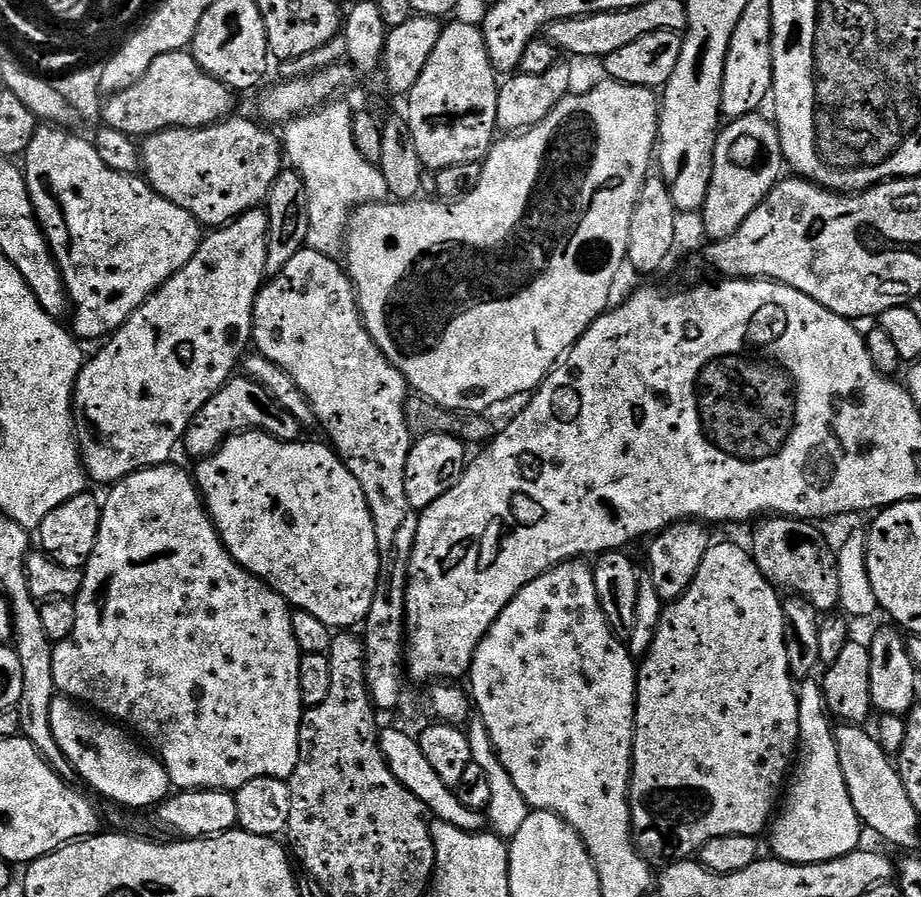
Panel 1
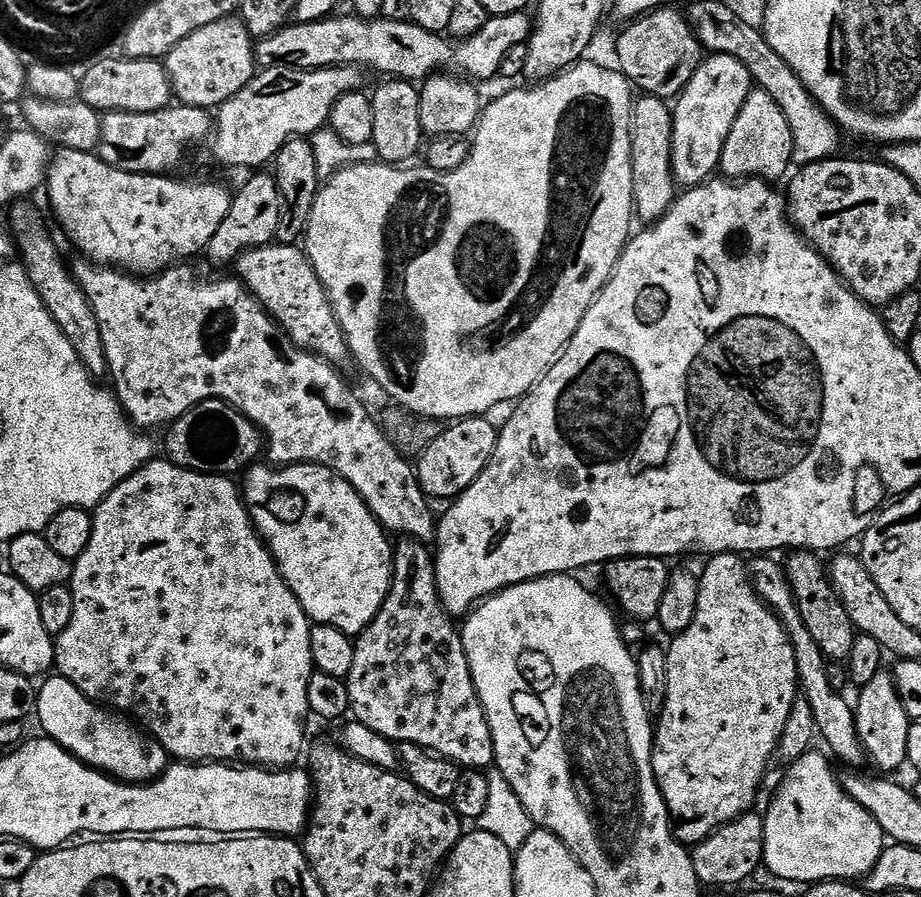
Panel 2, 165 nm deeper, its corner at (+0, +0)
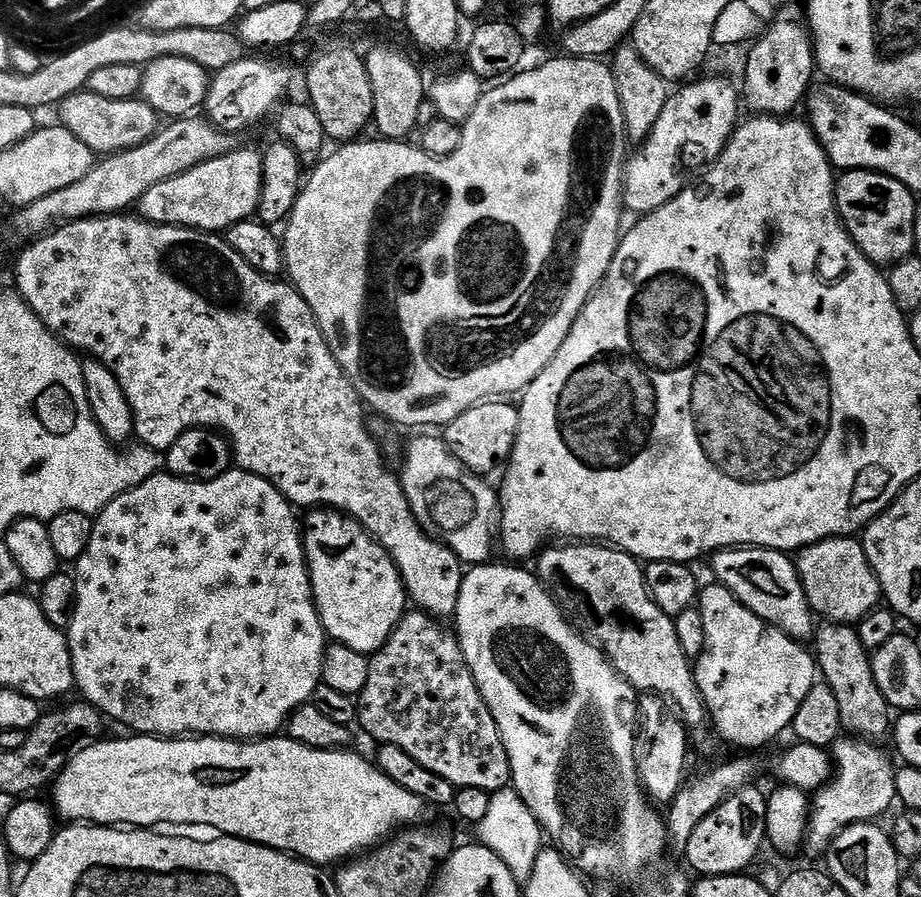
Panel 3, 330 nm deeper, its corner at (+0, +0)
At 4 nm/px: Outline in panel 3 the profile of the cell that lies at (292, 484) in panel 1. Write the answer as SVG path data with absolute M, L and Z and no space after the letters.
M316 510L311 516L312 529L304 532L304 549L312 575L312 596L325 633L350 650L377 652L392 637L409 607L404 579L390 554L352 517L335 510Z

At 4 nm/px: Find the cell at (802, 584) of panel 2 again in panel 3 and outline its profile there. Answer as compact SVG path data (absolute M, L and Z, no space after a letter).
M831 622L821 625L814 632L814 655L823 683L828 684L830 690L834 690L834 698L838 698L841 729L857 738L879 741L879 736L884 736L887 732L889 735L890 709L886 698L882 698L878 690L878 682L874 682L870 650L862 646L860 633L853 625Z

